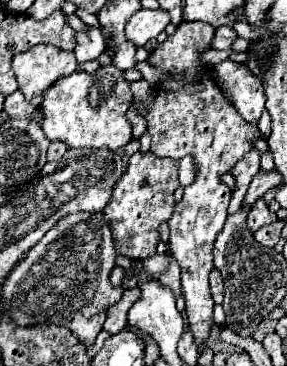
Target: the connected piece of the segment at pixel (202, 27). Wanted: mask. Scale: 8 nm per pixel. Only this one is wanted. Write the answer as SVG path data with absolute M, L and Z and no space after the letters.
M182 22L164 44L156 46L148 62L156 68L168 70L170 78L158 84L158 94L150 110L146 110L148 132L152 138L150 152L164 158L180 160L194 156L198 174L192 186L184 188L184 198L174 206L170 224L170 250L182 268L182 294L186 298L186 316L190 332L198 350L206 344L214 326L208 274L214 268L212 250L216 234L220 234L228 216L230 188L220 182L220 174L230 172L232 166L252 148L252 140L258 138L258 128L242 120L234 106L226 104L220 88L216 86L212 72L200 64L200 52L210 48L214 28L206 22Z

